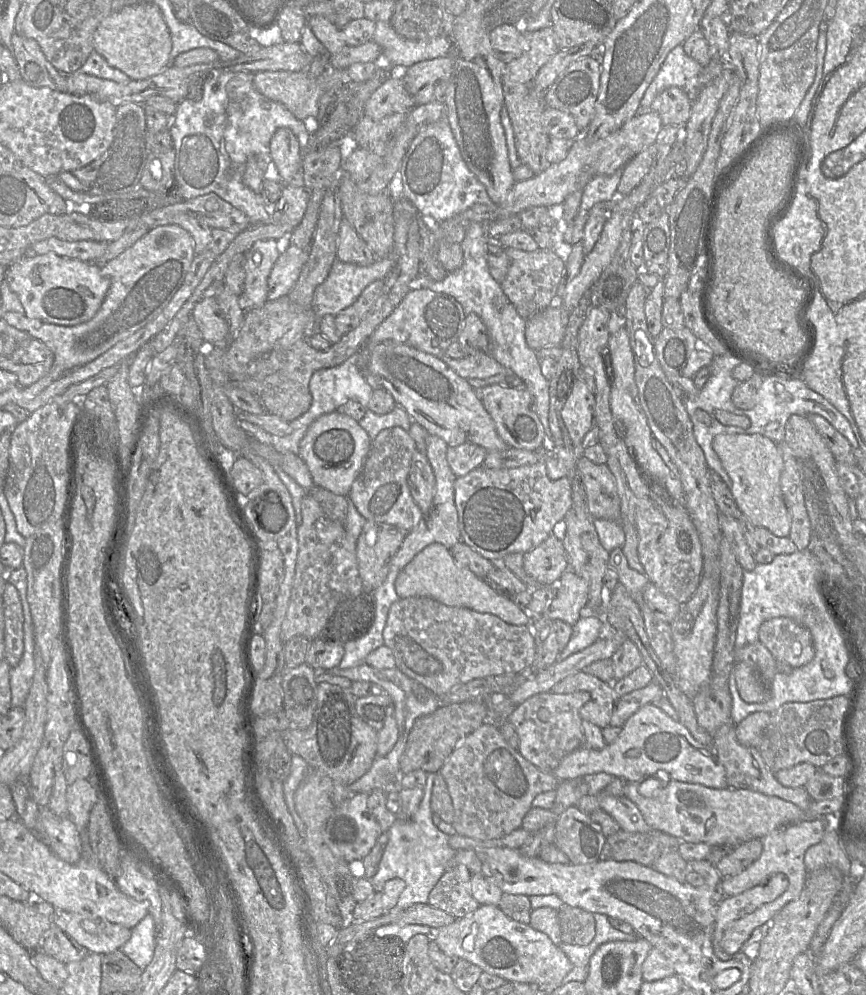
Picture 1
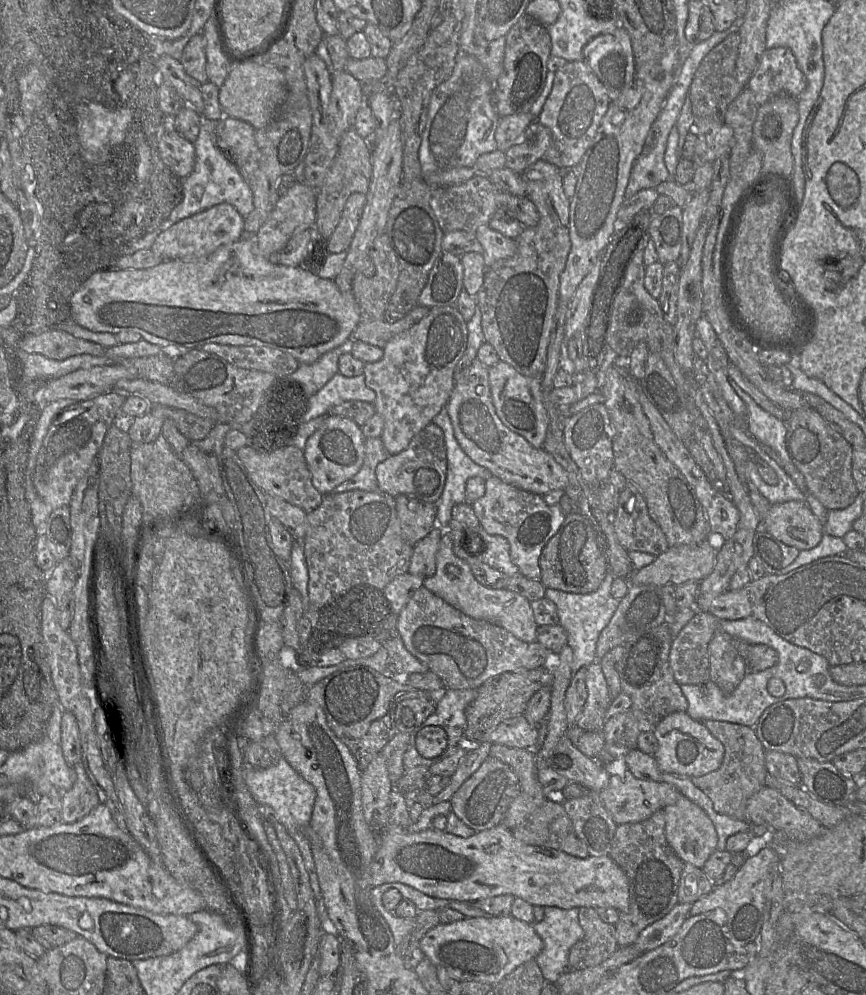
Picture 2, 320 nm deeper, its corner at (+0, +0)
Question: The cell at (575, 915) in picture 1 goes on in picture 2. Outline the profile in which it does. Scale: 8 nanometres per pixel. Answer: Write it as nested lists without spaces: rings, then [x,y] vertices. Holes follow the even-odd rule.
[[[580,907],[578,920],[584,936],[569,951],[569,970],[596,966],[618,948],[615,925],[602,921],[595,908]]]

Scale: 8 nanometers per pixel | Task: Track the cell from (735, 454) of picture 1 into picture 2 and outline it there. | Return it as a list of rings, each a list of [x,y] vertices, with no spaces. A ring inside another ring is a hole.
[[[797,500],[771,505],[760,523],[764,531],[799,551],[817,546],[824,534],[823,523],[804,502]]]

